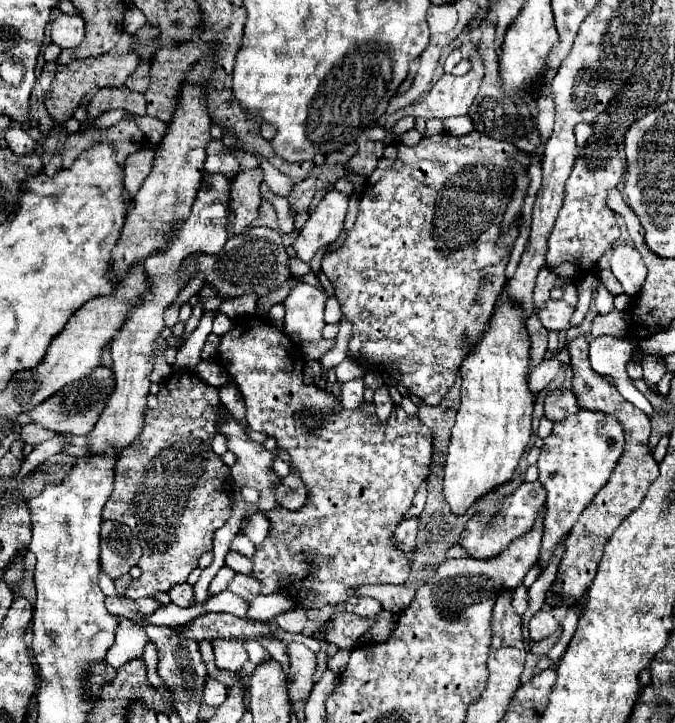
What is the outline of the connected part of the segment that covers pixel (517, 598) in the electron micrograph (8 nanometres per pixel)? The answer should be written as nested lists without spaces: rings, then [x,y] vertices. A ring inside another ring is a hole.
[[[520,585],[520,587],[516,587],[514,589],[514,611],[518,611],[520,615],[528,609],[528,603],[530,603],[530,599],[528,599],[528,589],[524,587],[524,585]]]

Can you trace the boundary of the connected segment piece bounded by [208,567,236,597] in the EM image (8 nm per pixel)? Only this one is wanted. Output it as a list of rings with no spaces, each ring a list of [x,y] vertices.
[[[222,567],[222,569],[216,573],[216,577],[212,579],[210,587],[208,587],[210,597],[214,597],[214,595],[218,595],[220,591],[224,591],[224,589],[230,585],[230,581],[234,579],[234,575],[236,575],[236,573],[234,573],[230,567]]]

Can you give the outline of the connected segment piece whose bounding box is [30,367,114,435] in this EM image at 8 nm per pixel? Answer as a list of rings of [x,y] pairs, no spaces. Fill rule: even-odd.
[[[96,367],[86,379],[80,379],[80,381],[74,381],[74,383],[66,385],[62,391],[54,393],[50,399],[46,399],[38,407],[34,407],[30,411],[30,415],[32,415],[34,423],[38,423],[38,425],[42,425],[50,431],[72,433],[72,435],[88,435],[94,429],[94,425],[96,425],[102,409],[106,407],[112,391],[114,391],[112,369]]]

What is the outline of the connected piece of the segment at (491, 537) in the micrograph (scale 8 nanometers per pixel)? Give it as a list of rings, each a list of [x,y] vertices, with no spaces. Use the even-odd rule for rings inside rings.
[[[540,481],[534,483],[522,483],[516,493],[512,493],[510,497],[506,497],[502,511],[498,517],[492,519],[490,525],[484,525],[480,521],[480,517],[472,517],[460,537],[460,545],[468,551],[470,557],[478,557],[478,559],[490,559],[500,555],[518,535],[524,535],[526,531],[530,531],[530,527],[534,525],[534,519],[538,515],[538,507],[542,507],[546,503],[546,491],[542,487]]]

